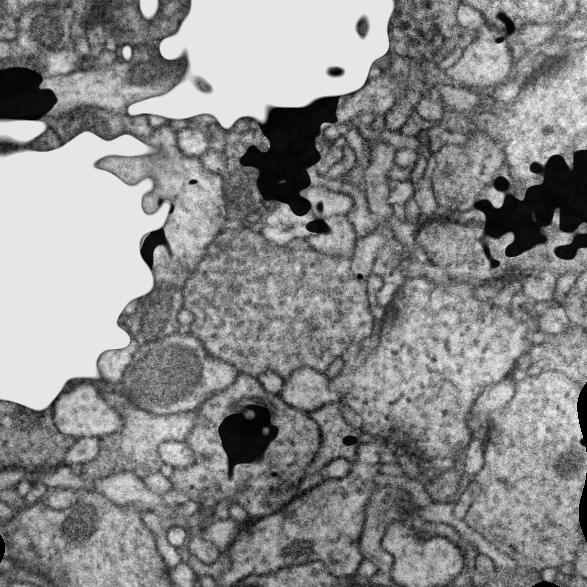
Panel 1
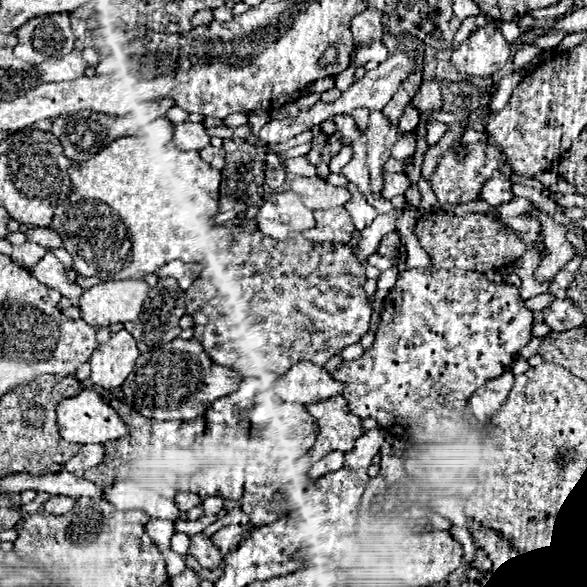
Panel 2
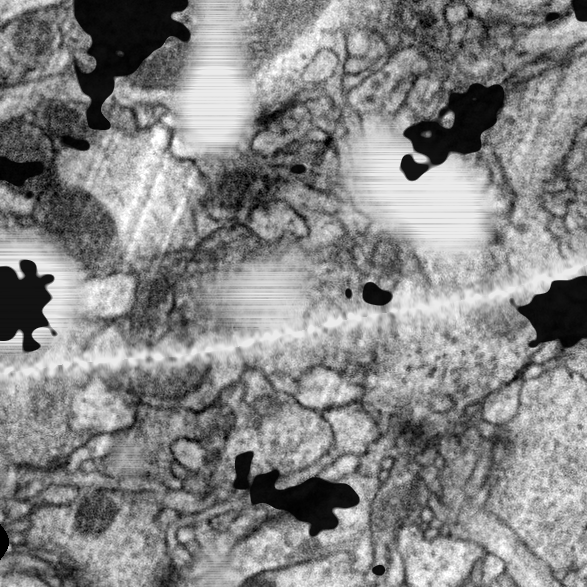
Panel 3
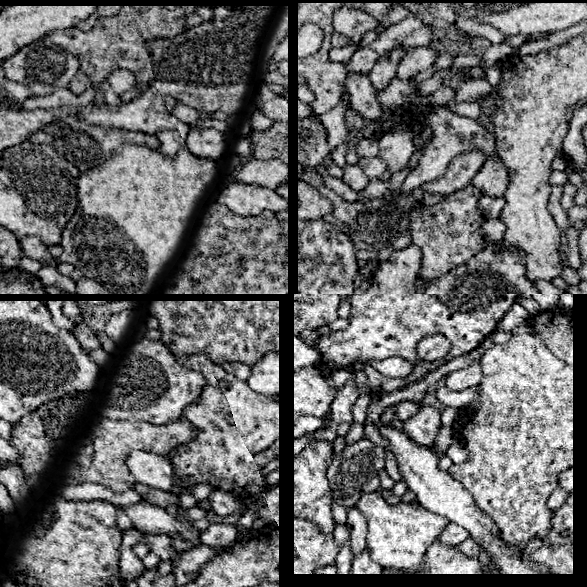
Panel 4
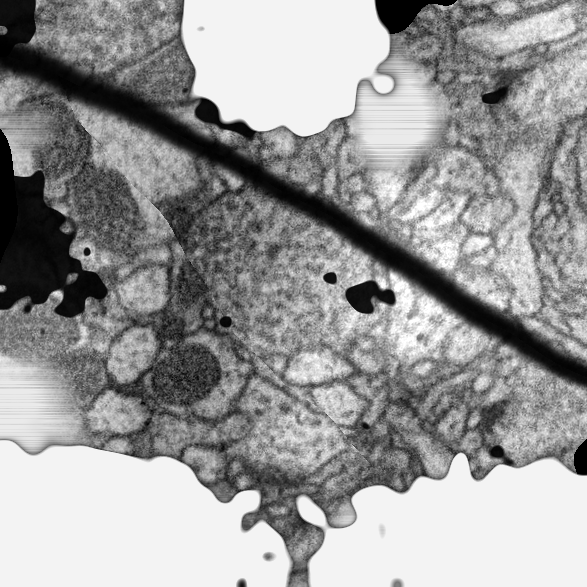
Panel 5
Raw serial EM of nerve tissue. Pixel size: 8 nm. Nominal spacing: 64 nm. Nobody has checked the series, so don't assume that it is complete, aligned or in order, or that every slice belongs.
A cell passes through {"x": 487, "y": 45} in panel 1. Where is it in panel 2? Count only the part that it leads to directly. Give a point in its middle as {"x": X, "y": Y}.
{"x": 485, "y": 53}

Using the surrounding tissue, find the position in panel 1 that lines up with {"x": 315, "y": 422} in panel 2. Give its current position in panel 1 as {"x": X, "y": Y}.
{"x": 318, "y": 429}

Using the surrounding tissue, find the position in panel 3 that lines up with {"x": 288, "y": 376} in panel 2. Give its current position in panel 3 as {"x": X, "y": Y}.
{"x": 302, "y": 380}

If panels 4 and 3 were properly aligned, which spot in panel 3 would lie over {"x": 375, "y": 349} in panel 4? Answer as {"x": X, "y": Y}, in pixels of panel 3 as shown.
{"x": 420, "y": 383}

